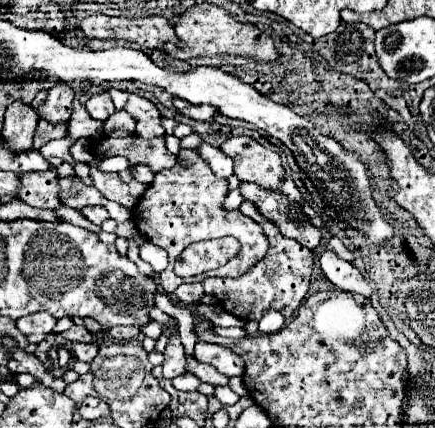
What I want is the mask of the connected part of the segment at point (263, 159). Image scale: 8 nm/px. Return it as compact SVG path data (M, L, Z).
M247 135L229 137L229 139L221 145L221 151L227 153L227 155L235 161L235 175L239 177L239 181L251 181L251 183L257 183L257 185L261 185L261 187L265 187L265 189L273 189L273 191L277 189L277 191L281 191L283 195L287 195L287 199L293 199L295 203L299 203L299 205L301 205L301 211L303 211L306 216L318 216L308 204L302 202L302 194L299 193L295 181L293 181L293 179L287 175L287 171L283 169L279 153L265 149L261 143L257 143L253 137L247 137Z

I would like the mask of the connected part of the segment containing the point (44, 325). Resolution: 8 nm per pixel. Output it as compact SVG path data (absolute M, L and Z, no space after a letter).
M47 311L43 313L33 313L33 315L25 315L21 319L15 321L17 323L17 329L23 333L23 335L31 335L31 333L41 333L41 335L47 335L53 331L55 327L55 317L49 315Z

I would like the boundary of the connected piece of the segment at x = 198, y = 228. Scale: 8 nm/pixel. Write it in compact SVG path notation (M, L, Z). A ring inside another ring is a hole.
M181 149L177 155L177 163L171 169L159 171L153 179L153 183L147 187L147 191L141 195L137 205L133 207L133 223L137 231L151 241L157 247L163 247L169 253L169 267L159 275L159 285L167 295L171 295L181 283L203 281L208 277L237 277L243 275L245 269L255 265L266 255L269 248L268 240L263 232L263 227L253 221L251 217L245 217L239 209L227 211L223 207L223 201L229 193L227 179L219 179L213 175L209 163L193 149ZM181 161L187 161L185 167ZM231 235L239 239L241 249L245 256L236 256L221 269L214 269L202 274L200 278L177 277L173 273L173 261L177 255L195 241L203 239L215 239Z

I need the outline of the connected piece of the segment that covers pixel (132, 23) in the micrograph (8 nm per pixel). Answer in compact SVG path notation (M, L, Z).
M93 13L81 19L79 27L87 37L127 39L147 49L161 49L165 41L177 41L171 21L161 15L129 19L129 17L109 17L109 15Z

